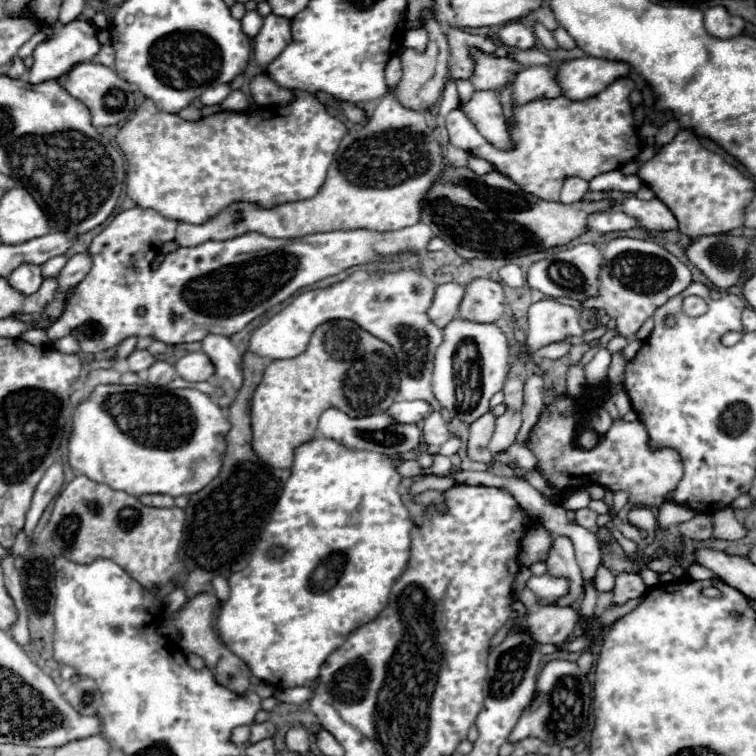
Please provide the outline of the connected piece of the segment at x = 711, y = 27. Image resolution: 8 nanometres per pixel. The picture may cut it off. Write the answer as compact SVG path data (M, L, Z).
M714 6L704 10L704 26L714 38L734 38L736 34L744 32L746 22L738 16L730 16L726 8Z

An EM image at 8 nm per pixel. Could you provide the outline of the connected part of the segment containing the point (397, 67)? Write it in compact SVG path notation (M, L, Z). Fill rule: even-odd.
M392 56L390 62L386 64L386 84L390 88L394 88L402 78L402 64L400 64L400 58L398 56Z

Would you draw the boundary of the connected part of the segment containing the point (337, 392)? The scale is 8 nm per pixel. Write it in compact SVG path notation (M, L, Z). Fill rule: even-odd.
M350 320L326 322L314 330L308 348L300 356L288 360L272 360L264 370L264 378L252 398L252 448L268 466L282 470L290 468L294 448L316 436L318 418L324 410L338 408L352 418L386 412L398 394L398 382L398 364L392 348L386 342L364 332Z

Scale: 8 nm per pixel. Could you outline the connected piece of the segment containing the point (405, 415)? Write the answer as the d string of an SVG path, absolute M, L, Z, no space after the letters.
M402 400L402 402L394 402L390 406L388 414L392 418L396 418L398 422L404 422L404 424L412 422L412 424L416 424L416 422L424 420L430 414L430 410L432 410L432 406L428 402L424 402L424 400L412 400L412 402L404 402Z

